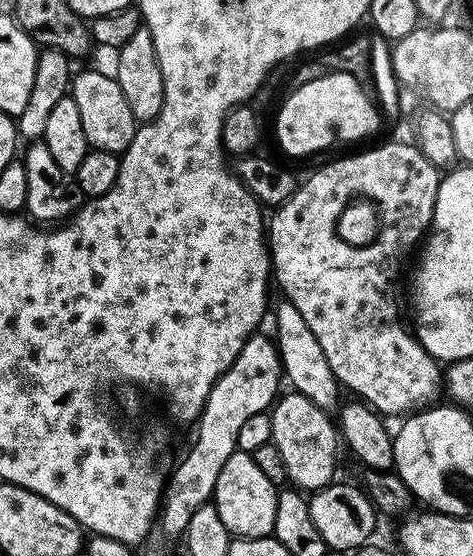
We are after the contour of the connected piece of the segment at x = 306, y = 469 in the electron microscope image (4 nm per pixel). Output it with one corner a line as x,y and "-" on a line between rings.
293,391
281,394
271,408
271,440
284,458
286,476
291,486
302,491
317,491
335,480
334,464
338,461
340,437
337,426
333,426
330,420
329,414
320,411
304,395

